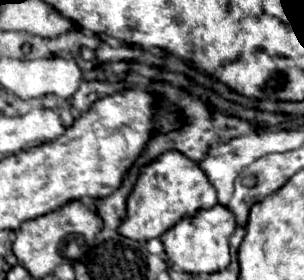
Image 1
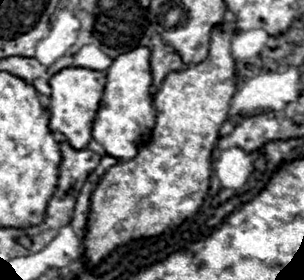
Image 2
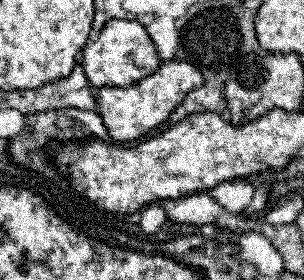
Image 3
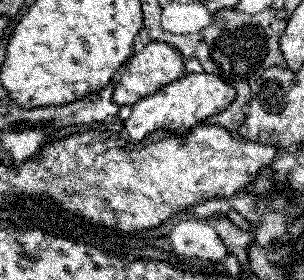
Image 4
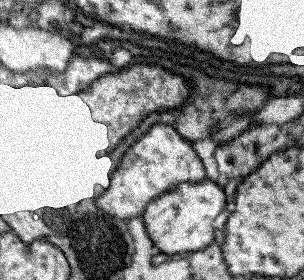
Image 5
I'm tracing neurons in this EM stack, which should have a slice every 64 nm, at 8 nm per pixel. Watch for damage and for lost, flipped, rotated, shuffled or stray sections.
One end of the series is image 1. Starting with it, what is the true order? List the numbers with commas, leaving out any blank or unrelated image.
1, 5, 3, 2, 4

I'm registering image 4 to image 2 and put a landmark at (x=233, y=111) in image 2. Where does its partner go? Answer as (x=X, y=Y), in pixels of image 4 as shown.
(x=233, y=204)

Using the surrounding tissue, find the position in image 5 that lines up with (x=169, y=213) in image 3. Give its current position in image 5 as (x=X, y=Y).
(x=105, y=65)

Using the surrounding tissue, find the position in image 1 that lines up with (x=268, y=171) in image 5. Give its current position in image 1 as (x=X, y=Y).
(x=289, y=187)

